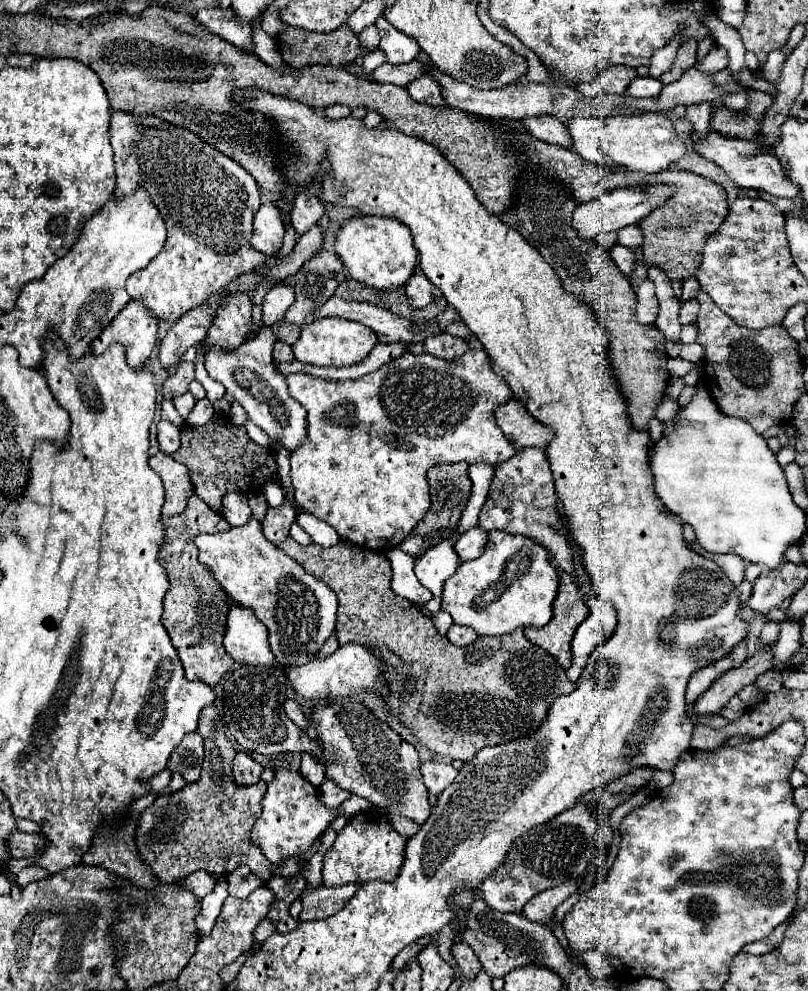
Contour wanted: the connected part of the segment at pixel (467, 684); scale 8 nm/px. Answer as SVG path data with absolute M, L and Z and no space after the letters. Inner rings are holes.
M290 536L276 547L302 563L306 571L318 575L318 579L324 579L336 593L340 605L336 623L338 645L362 643L372 649L374 657L382 663L382 675L388 683L388 693L380 695L388 713L404 723L424 747L438 755L470 761L482 747L494 747L518 739L542 723L554 697L576 689L576 683L566 677L566 671L558 665L558 661L524 637L522 627L502 637L478 637L474 645L468 647L452 645L448 639L438 635L434 623L426 619L412 601L392 591L392 567L384 553L360 549L346 541L340 541L328 549L320 545L302 547Z

